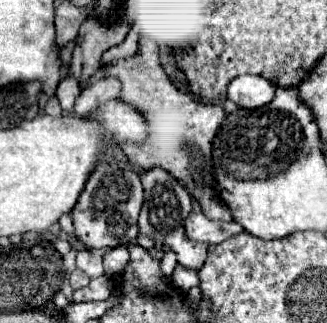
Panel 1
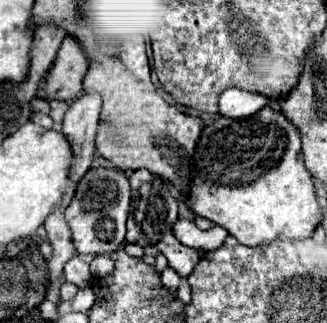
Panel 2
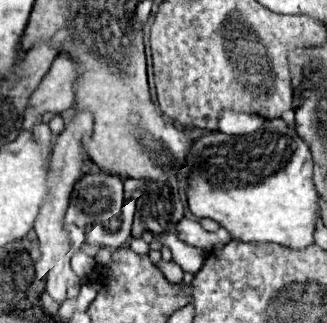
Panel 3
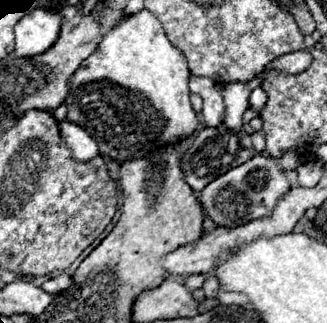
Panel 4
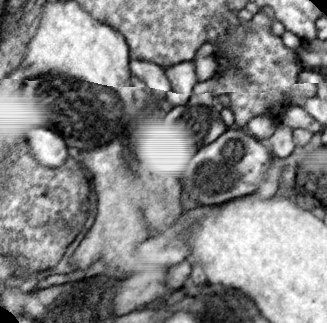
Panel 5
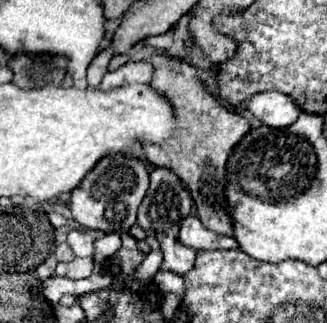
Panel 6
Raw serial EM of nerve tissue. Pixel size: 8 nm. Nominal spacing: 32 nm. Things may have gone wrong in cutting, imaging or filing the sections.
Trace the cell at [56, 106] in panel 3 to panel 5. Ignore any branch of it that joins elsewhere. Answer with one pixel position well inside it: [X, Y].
[136, 291]

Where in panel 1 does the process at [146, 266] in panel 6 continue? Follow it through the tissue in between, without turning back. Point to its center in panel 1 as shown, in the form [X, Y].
[169, 261]

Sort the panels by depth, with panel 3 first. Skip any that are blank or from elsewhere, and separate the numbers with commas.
3, 4, 2, 5, 1, 6

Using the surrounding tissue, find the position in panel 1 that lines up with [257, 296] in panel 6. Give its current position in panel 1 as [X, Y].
[275, 275]

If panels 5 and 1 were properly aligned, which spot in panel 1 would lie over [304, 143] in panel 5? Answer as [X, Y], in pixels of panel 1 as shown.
[73, 278]

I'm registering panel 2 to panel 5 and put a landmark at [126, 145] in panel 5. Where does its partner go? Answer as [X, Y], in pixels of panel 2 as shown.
[185, 158]

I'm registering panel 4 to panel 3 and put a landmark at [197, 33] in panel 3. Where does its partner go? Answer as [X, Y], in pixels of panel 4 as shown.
[36, 229]

